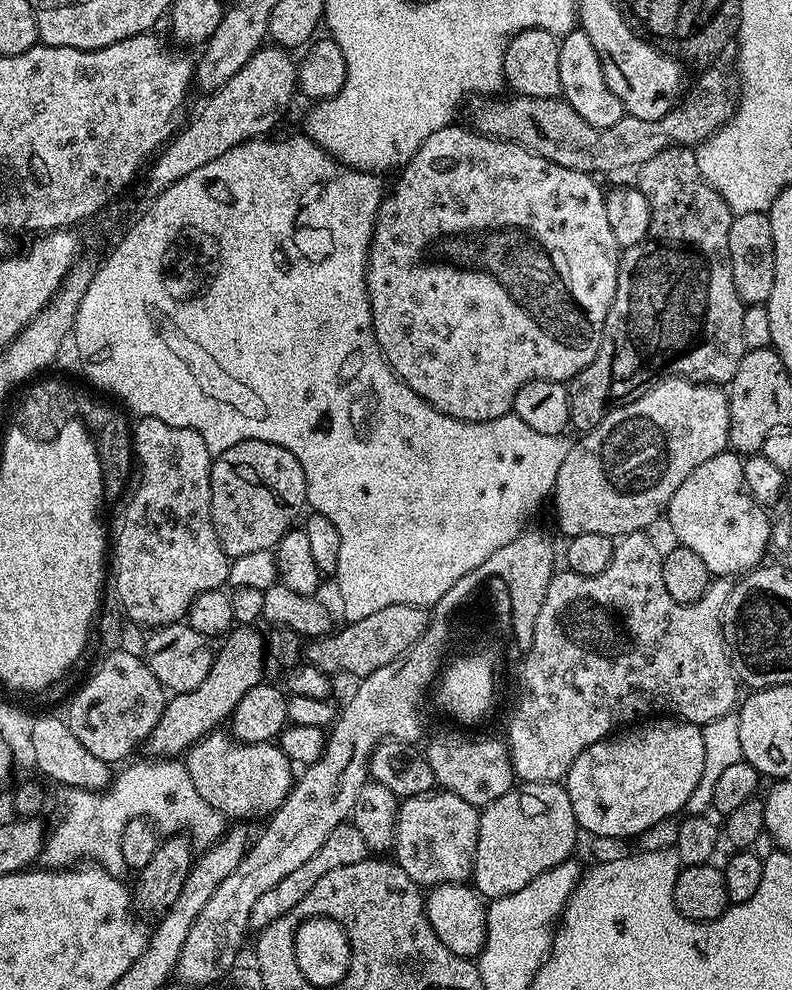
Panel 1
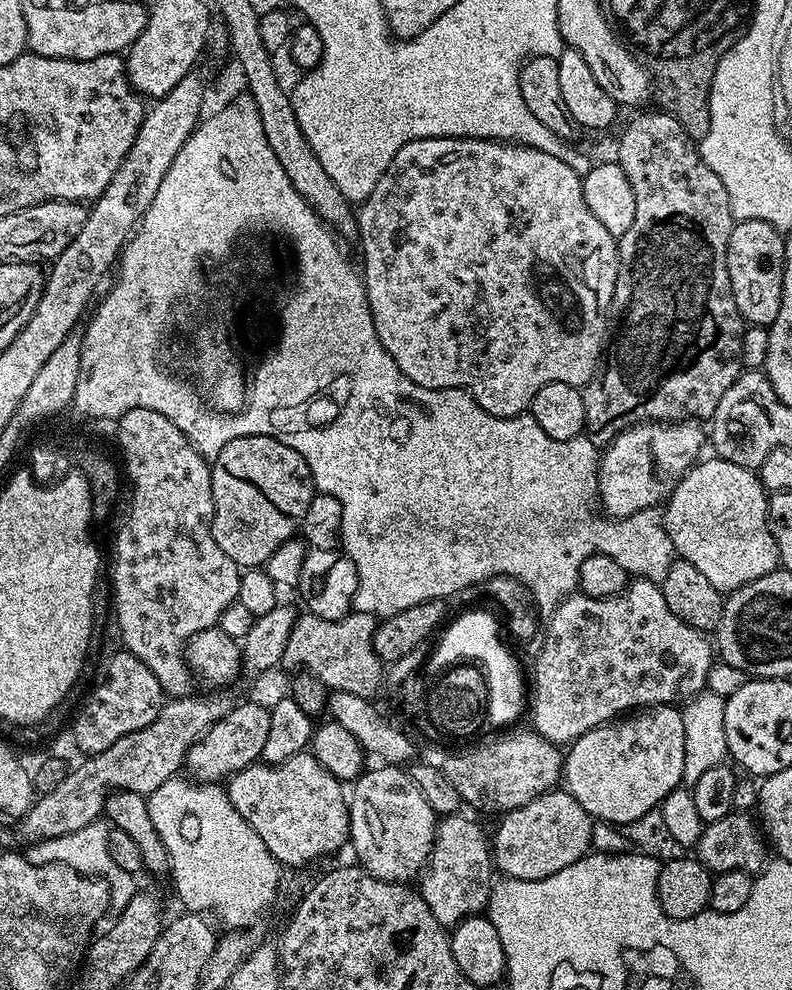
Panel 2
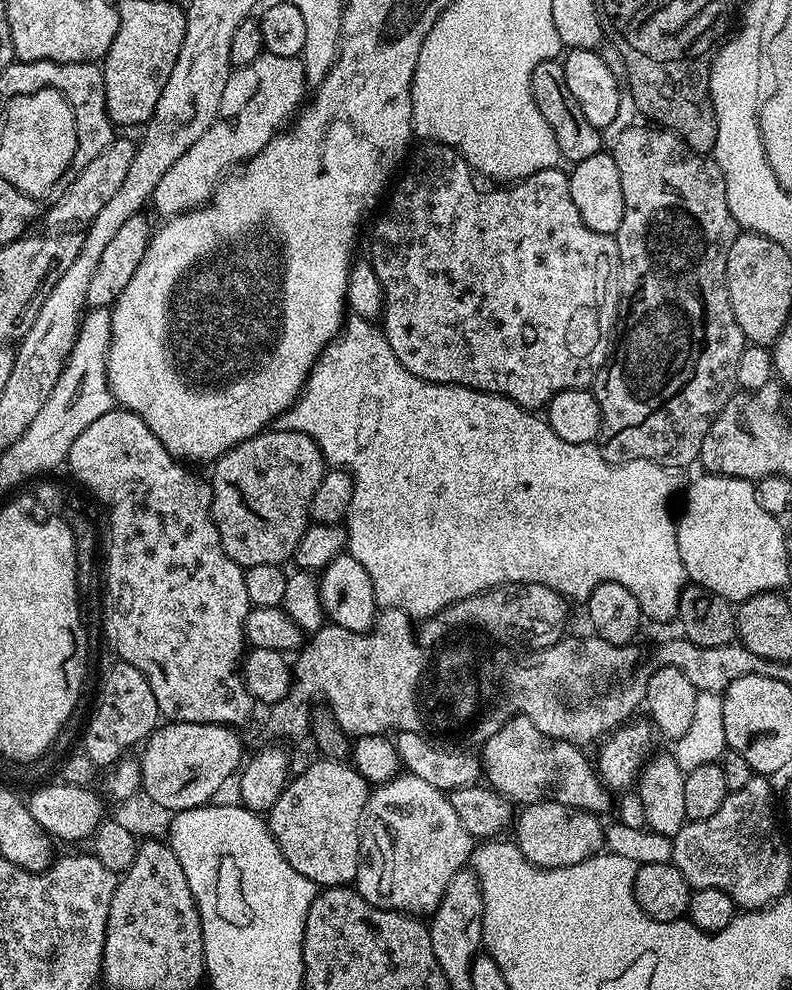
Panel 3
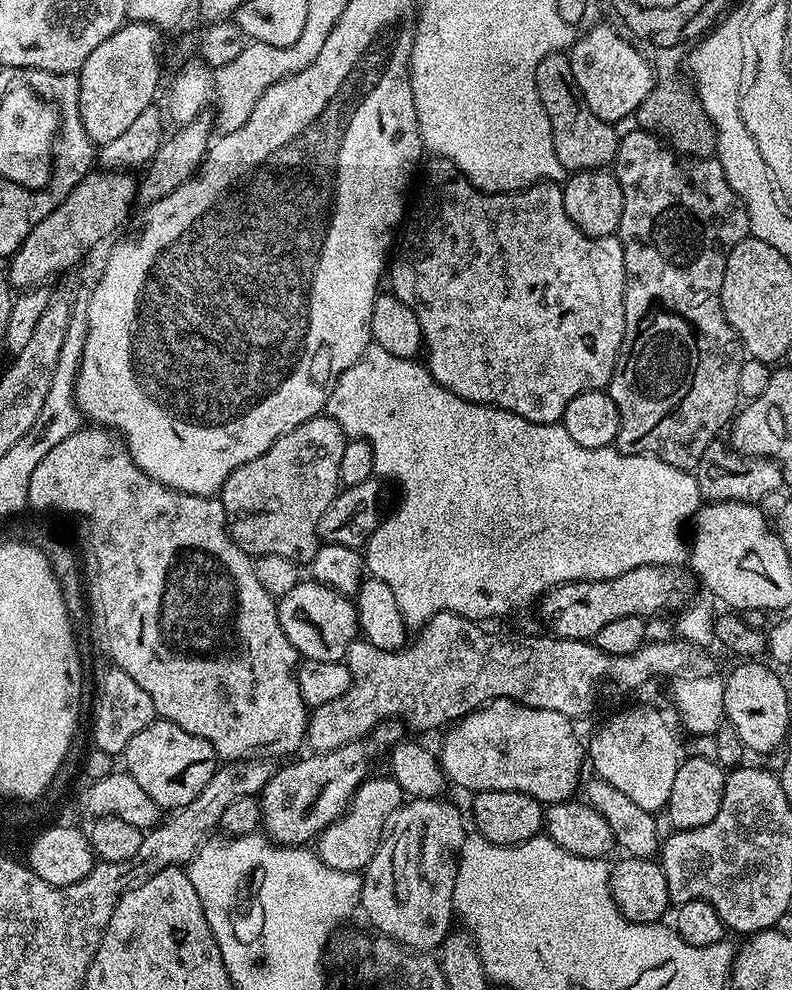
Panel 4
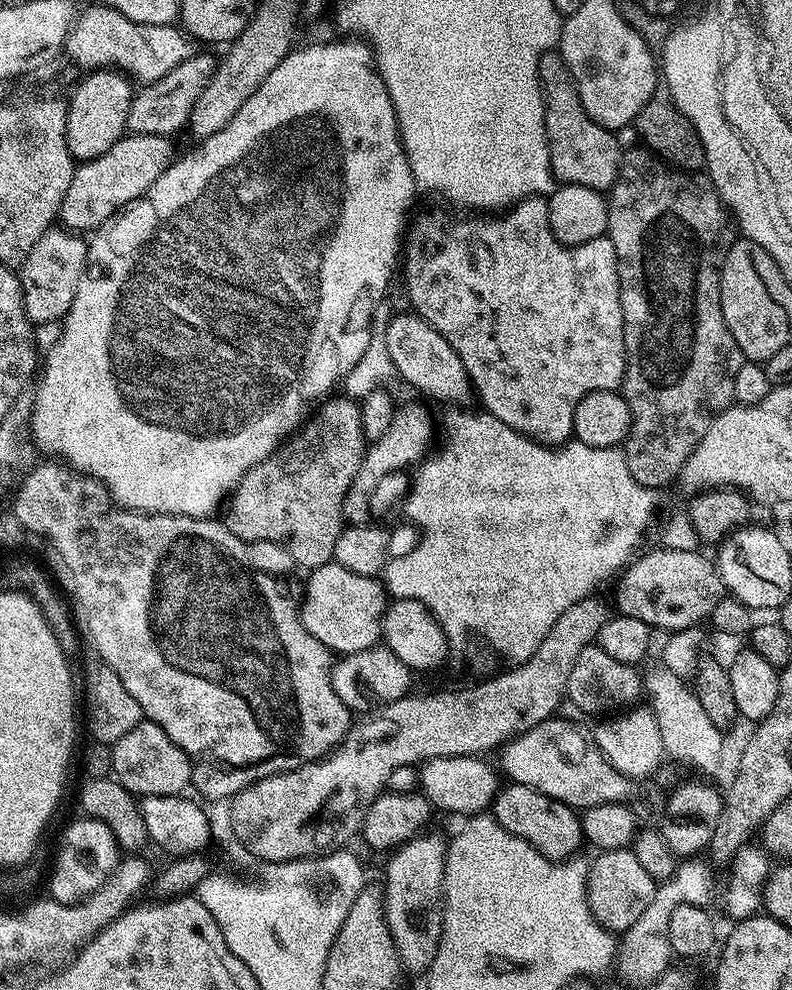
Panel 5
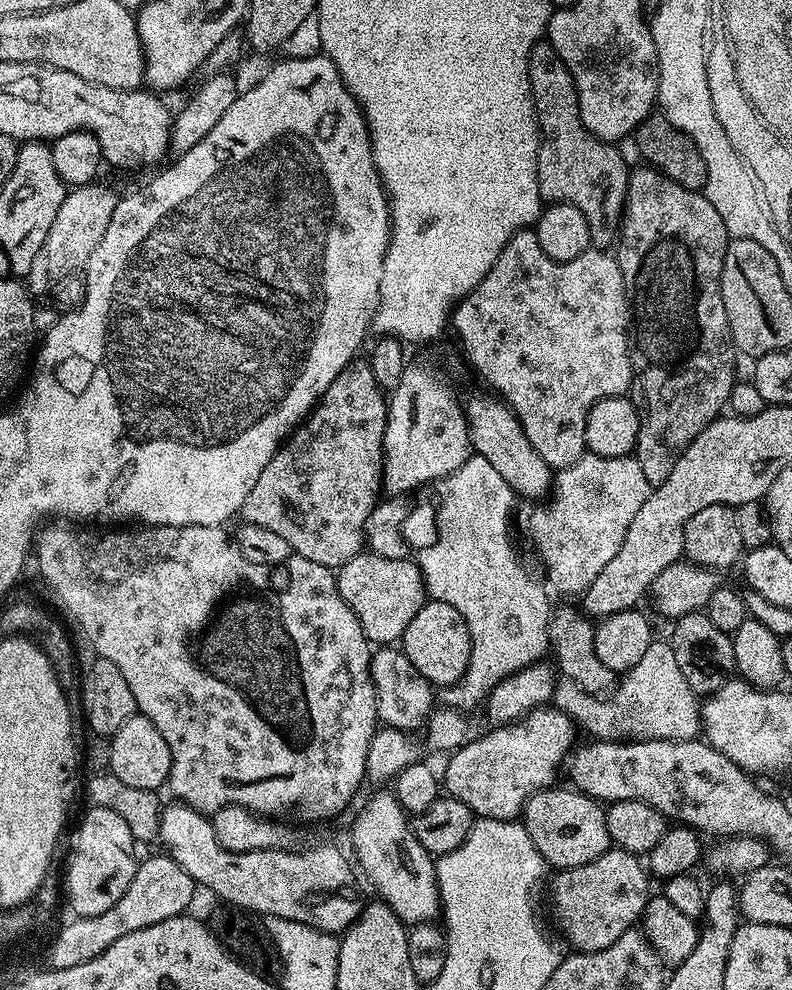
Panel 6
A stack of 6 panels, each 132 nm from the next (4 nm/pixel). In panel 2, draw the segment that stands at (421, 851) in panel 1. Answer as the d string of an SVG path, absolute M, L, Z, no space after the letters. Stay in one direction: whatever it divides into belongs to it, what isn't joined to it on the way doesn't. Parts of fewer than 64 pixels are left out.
M453 814L443 817L443 819L439 821L436 830L436 841L434 842L434 846L432 847L432 855L429 856L427 865L418 880L419 894L426 902L426 906L430 906L430 914L434 914L434 918L438 918L438 922L446 930L455 928L456 925L461 924L461 922L464 921L467 916L481 915L481 913L483 913L488 907L488 895L492 893L492 886L494 883L494 875L492 876L492 872L494 873L494 857L492 854L492 849L490 847L489 837L484 837L483 830L480 829L479 826L476 825L470 817L464 815L465 814Z

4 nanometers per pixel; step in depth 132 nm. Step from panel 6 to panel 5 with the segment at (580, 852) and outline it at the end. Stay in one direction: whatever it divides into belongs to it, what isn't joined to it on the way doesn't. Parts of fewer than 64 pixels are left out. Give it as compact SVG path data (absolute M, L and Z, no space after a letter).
M509 783L501 787L493 800L490 814L510 834L522 838L538 854L547 860L566 860L577 855L580 844L585 843L584 831L580 826L580 816L577 809L568 804L558 802L530 786Z

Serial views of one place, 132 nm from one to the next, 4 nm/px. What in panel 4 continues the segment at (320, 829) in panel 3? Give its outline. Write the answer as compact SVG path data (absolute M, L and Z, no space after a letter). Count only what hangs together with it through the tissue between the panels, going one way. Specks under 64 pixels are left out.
M387 775L369 778L356 787L348 808L333 822L322 830L314 841L314 851L326 866L343 872L363 873L372 856L378 850L380 841L389 827L392 815L406 797L398 782Z

